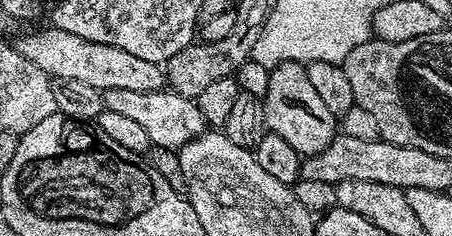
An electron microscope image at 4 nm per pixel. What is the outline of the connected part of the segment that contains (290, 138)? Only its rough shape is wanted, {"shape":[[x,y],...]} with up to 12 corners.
{"shape":[[292,60],[269,73],[263,114],[302,158],[327,150],[339,120]]}

